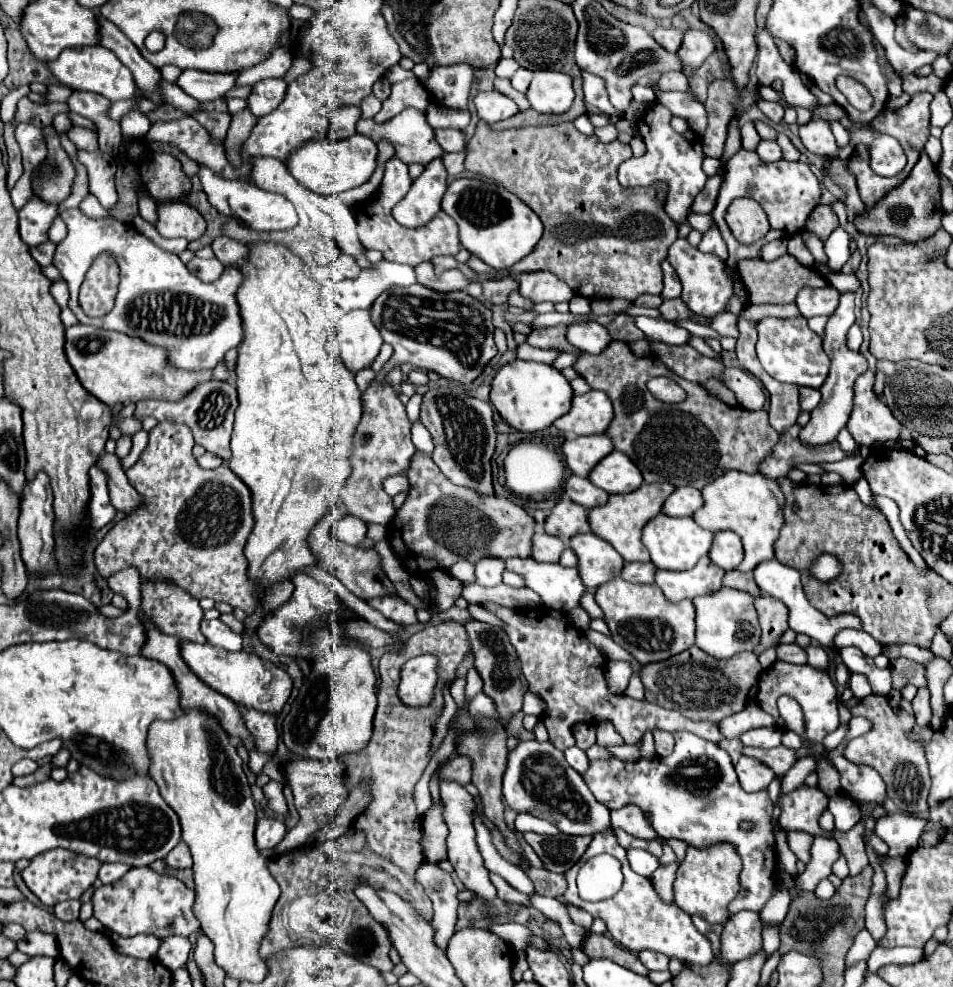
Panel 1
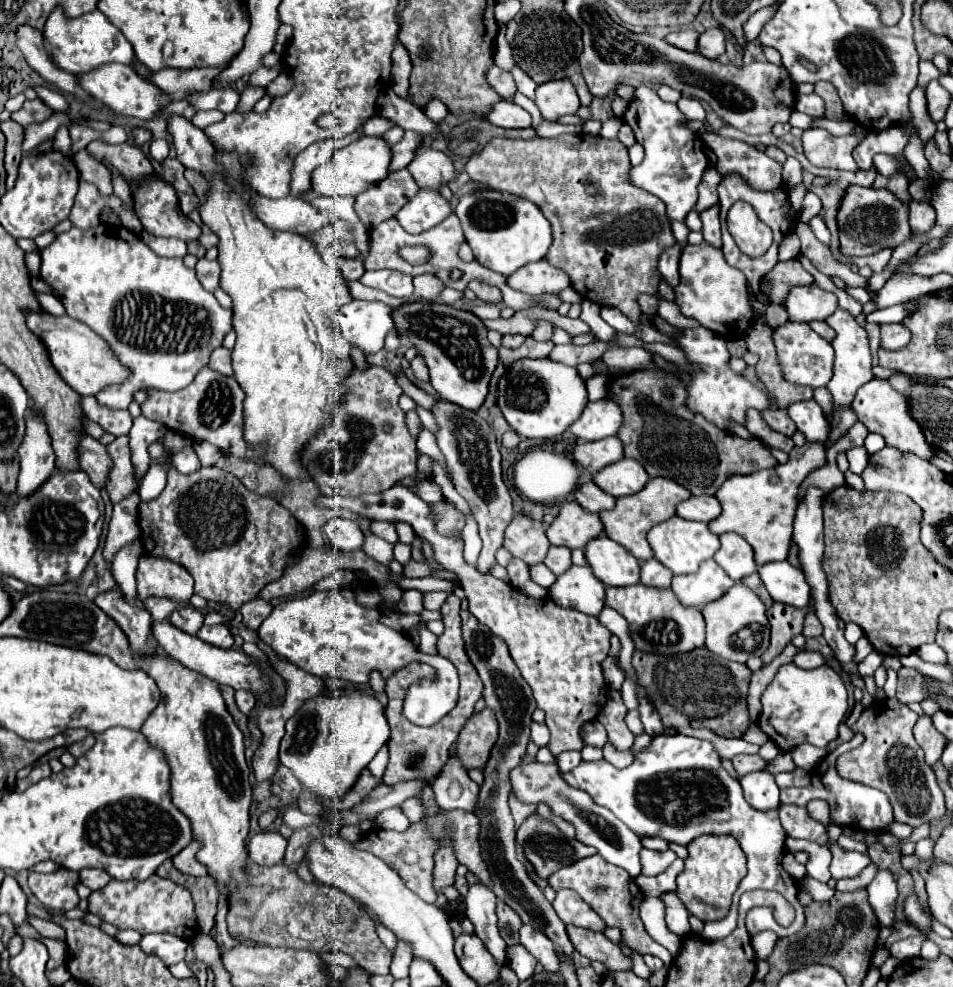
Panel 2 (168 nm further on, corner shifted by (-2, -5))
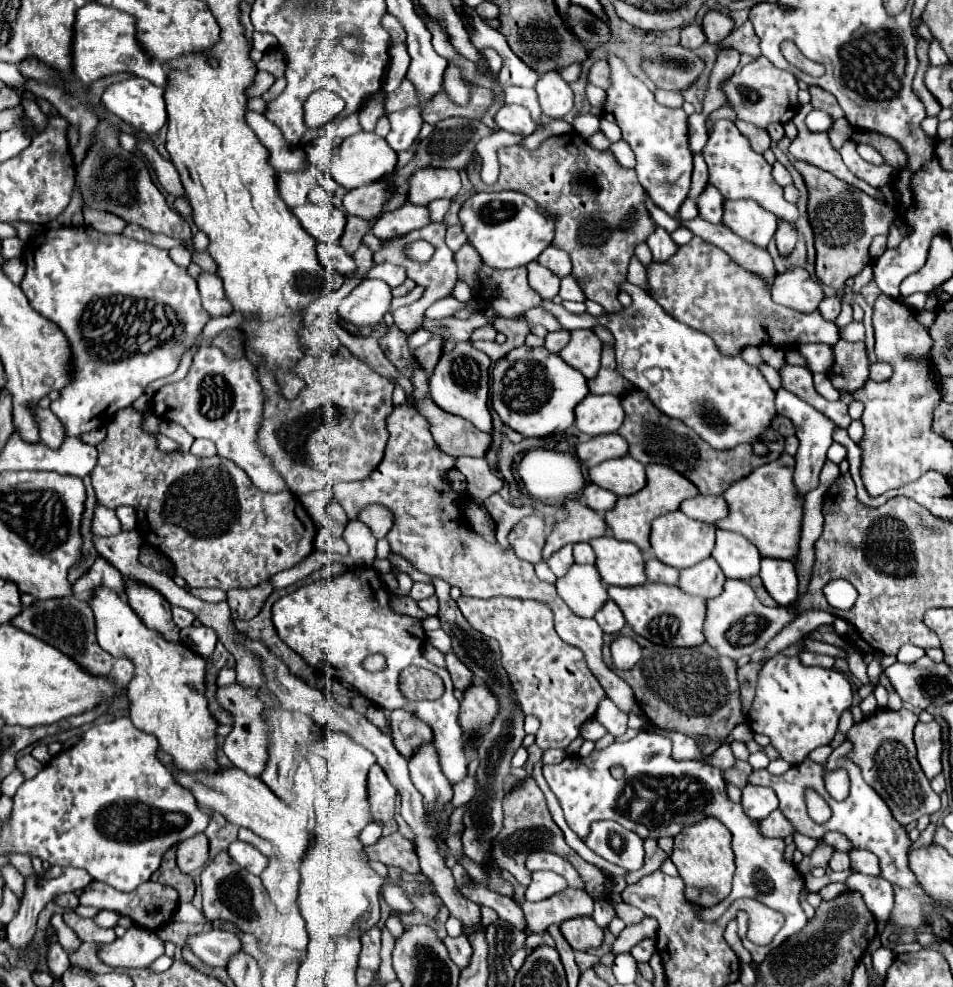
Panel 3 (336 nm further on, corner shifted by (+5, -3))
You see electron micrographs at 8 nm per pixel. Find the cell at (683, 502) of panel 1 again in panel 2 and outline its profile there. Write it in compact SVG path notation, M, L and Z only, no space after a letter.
M704 495L704 497L690 497L688 501L682 501L676 507L676 515L690 519L690 521L712 521L722 513L722 507L716 497Z

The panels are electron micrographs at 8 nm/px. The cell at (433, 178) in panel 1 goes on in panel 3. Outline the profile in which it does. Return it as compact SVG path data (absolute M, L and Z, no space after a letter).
M405 201L399 209L383 213L383 217L377 219L373 225L373 235L377 239L389 239L397 235L405 235L413 229L425 227L429 223L429 209L423 205L411 205L411 201Z

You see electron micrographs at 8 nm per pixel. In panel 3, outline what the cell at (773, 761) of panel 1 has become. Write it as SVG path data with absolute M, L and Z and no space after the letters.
M721 745L721 747L713 753L713 757L709 757L709 759L705 759L705 761L711 763L711 765L715 765L715 767L719 767L719 769L729 769L729 767L735 765L735 757L733 757L729 745Z

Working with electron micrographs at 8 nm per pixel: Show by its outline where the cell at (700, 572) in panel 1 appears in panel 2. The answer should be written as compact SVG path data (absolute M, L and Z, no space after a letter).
M714 559L702 563L696 573L676 575L672 579L672 589L678 595L680 603L696 607L704 607L706 603L720 599L732 585L734 581Z

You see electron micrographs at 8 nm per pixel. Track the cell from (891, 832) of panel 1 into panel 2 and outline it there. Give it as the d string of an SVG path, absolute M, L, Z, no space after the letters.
M880 869L874 877L874 881L866 889L868 889L870 905L880 921L880 925L892 929L892 925L896 921L894 913L896 913L896 897L898 897L898 887L896 887L892 873L886 869Z

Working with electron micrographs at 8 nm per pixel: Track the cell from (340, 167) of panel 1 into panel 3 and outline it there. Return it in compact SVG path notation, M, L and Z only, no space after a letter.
M355 133L355 135L343 139L343 143L337 149L333 149L331 175L341 187L345 187L349 191L349 189L389 177L393 173L395 163L397 163L397 153L387 145L387 141L383 137L379 137L375 133Z

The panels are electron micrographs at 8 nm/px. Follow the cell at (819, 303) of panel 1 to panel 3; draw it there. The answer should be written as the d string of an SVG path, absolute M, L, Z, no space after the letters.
M793 269L775 277L771 297L779 305L799 313L811 313L819 307L819 301L823 301L825 295L819 281L813 279L805 269Z

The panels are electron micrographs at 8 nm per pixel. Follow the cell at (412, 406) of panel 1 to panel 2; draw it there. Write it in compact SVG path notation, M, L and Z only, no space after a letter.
M422 429L422 431L420 431L416 445L418 445L418 451L420 451L420 453L424 453L424 455L428 455L428 457L432 457L432 459L434 459L434 461L444 469L446 479L448 479L448 481L452 481L452 475L450 475L450 471L448 471L448 467L446 467L444 455L440 453L440 449L438 449L438 445L436 445L436 439L432 437L432 433L430 433L428 429Z

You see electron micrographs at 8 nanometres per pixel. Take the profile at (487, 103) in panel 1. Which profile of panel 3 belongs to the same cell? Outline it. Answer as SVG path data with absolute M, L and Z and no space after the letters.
M503 105L495 115L495 123L499 125L499 129L511 131L511 133L531 135L535 131L535 123L529 111L521 105Z

